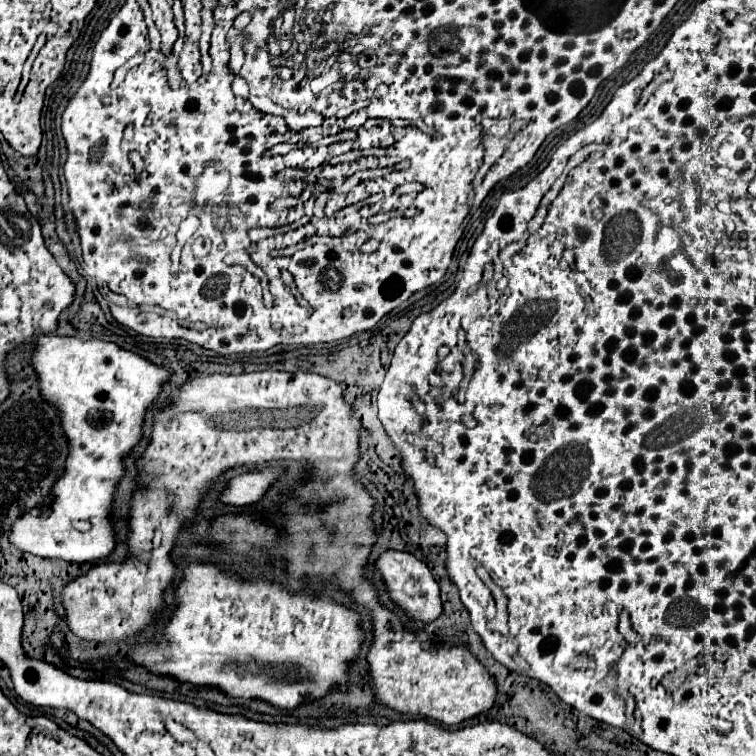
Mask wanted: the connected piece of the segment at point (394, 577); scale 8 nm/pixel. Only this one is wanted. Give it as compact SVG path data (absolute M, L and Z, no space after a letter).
M389 550L377 560L375 566L381 572L381 576L389 588L391 600L397 602L411 620L427 624L427 622L433 622L441 614L443 606L441 606L441 598L439 598L439 584L433 580L429 568L423 562L419 562L411 554Z

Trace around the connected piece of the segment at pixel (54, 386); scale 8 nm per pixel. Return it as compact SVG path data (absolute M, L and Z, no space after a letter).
M55 334L37 336L29 362L37 374L41 396L57 412L57 418L69 444L69 454L63 472L55 478L49 490L49 506L37 504L35 508L25 510L21 518L11 524L9 542L23 552L41 558L61 558L75 564L107 558L115 550L109 510L113 504L113 494L119 476L123 476L123 456L129 454L129 450L133 450L133 446L141 440L143 416L149 404L153 404L153 400L161 394L161 388L171 374L169 370L147 362L135 352L119 348L113 342L105 342L99 338L81 340L77 336L61 338Z

